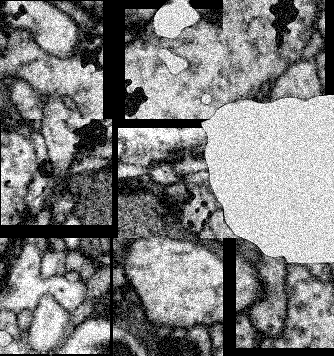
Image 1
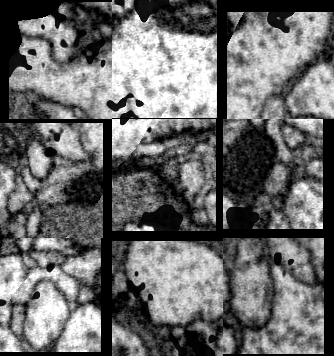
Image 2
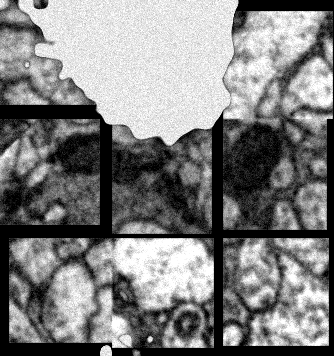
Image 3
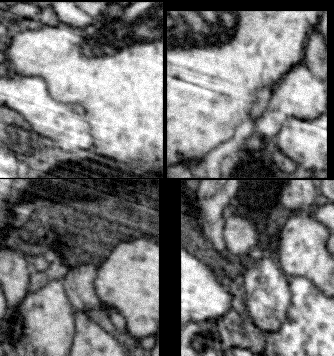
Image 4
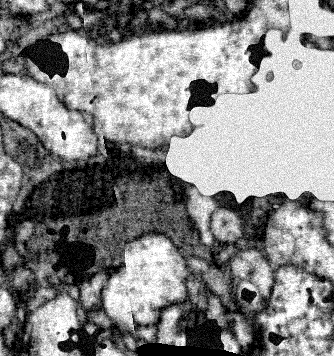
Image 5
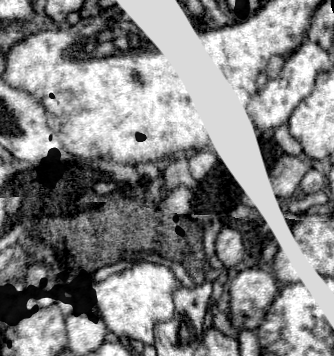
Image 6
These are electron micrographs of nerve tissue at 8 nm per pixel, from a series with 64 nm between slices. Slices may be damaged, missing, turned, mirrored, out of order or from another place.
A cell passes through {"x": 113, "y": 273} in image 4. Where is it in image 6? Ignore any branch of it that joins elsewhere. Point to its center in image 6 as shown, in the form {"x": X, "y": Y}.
{"x": 131, "y": 302}

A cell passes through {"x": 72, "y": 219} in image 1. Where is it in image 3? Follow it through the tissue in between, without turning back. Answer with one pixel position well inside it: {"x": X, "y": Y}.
{"x": 56, "y": 213}

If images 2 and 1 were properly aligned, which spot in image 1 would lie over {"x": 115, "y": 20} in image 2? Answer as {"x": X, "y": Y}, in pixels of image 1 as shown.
{"x": 140, "y": 23}

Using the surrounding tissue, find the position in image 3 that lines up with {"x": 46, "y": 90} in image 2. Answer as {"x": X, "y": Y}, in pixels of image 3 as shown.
{"x": 27, "y": 79}

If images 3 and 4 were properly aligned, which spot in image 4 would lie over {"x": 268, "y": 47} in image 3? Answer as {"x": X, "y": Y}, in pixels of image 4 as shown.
{"x": 255, "y": 60}

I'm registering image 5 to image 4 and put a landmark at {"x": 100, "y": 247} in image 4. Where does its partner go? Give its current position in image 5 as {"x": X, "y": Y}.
{"x": 109, "y": 258}

